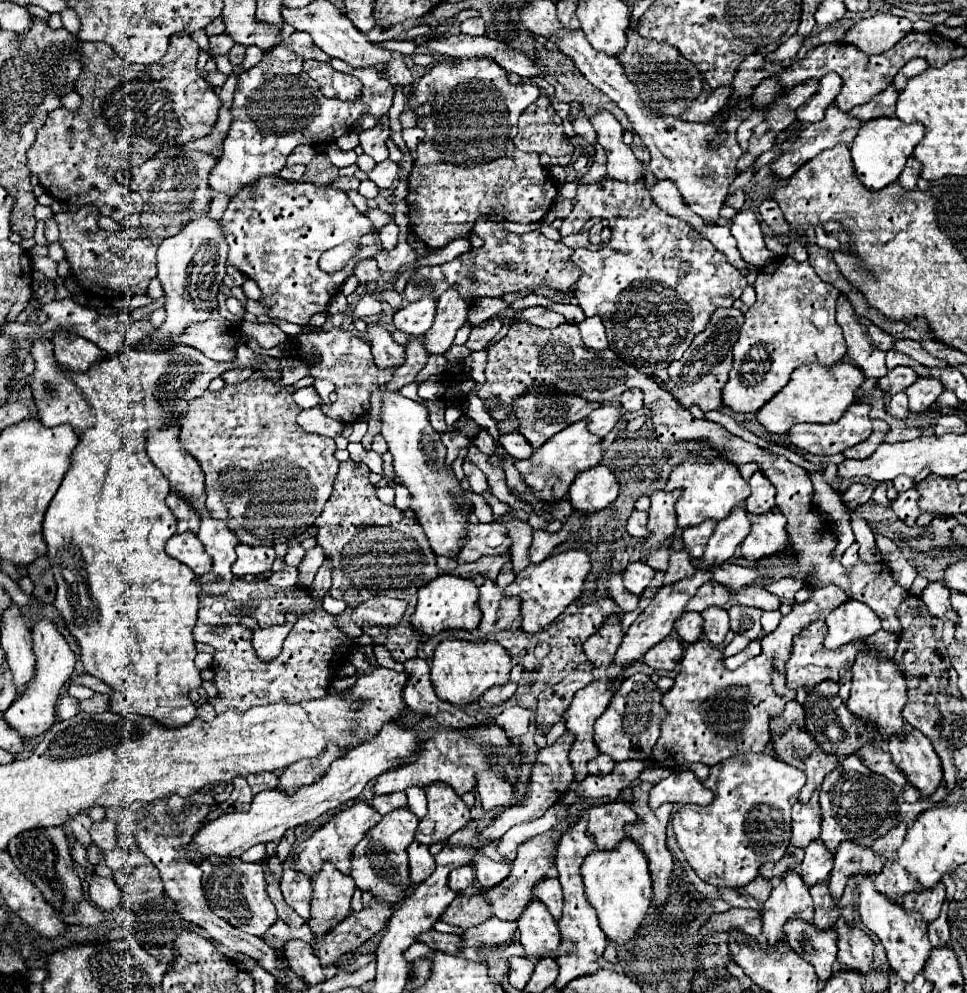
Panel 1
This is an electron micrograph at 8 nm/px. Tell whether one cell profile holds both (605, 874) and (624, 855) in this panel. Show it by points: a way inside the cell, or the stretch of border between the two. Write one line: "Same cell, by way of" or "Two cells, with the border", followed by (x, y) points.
Same cell, by way of (614, 864)

